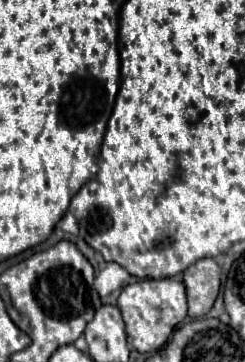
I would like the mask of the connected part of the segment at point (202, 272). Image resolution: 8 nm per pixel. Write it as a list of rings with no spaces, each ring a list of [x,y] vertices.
[[[198,259],[184,271],[188,293],[188,315],[198,319],[206,315],[220,291],[220,265],[214,259]]]

